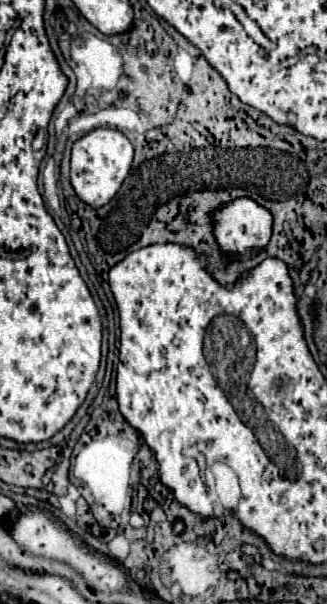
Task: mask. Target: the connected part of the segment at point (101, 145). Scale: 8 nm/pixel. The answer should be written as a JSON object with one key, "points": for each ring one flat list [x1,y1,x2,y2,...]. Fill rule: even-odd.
{"points":[[96,129,74,143,70,159,70,181,78,199,100,209,108,203,126,179,134,159,132,143,116,129]]}

